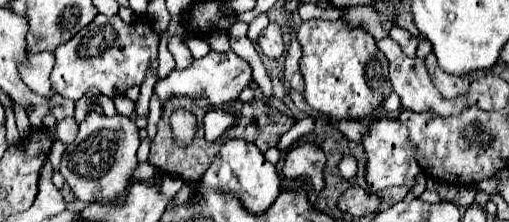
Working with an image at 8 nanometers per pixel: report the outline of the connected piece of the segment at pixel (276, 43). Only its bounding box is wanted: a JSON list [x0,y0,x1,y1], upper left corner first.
[257,22,283,58]

